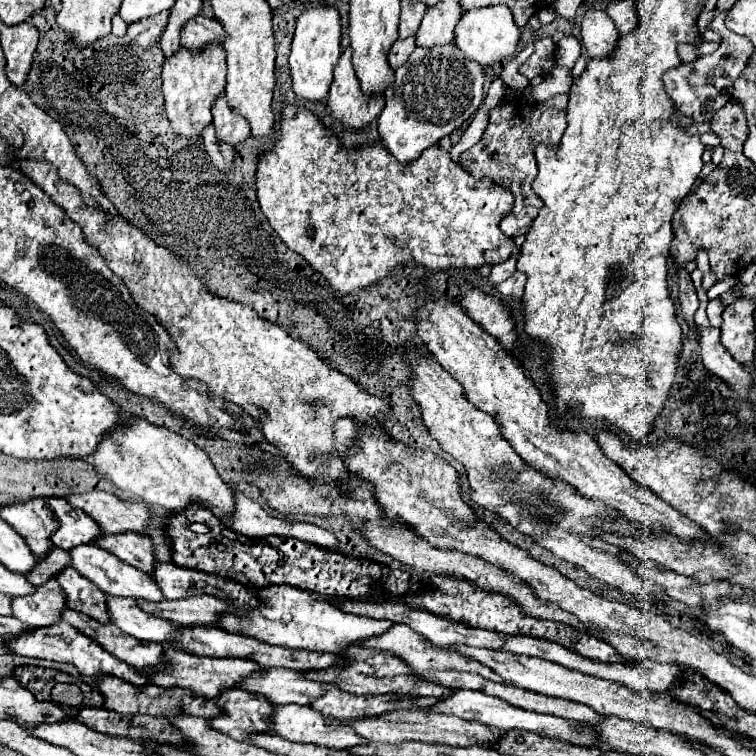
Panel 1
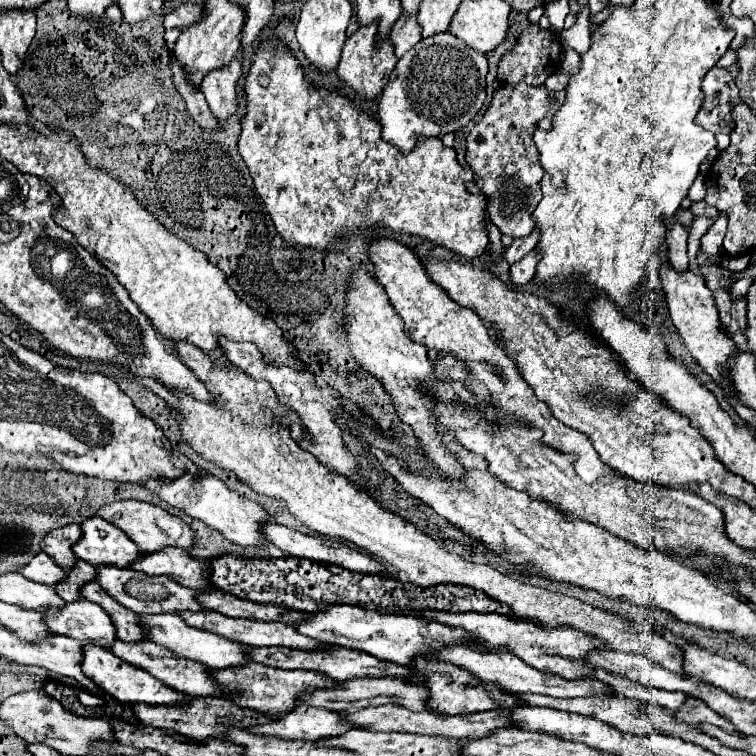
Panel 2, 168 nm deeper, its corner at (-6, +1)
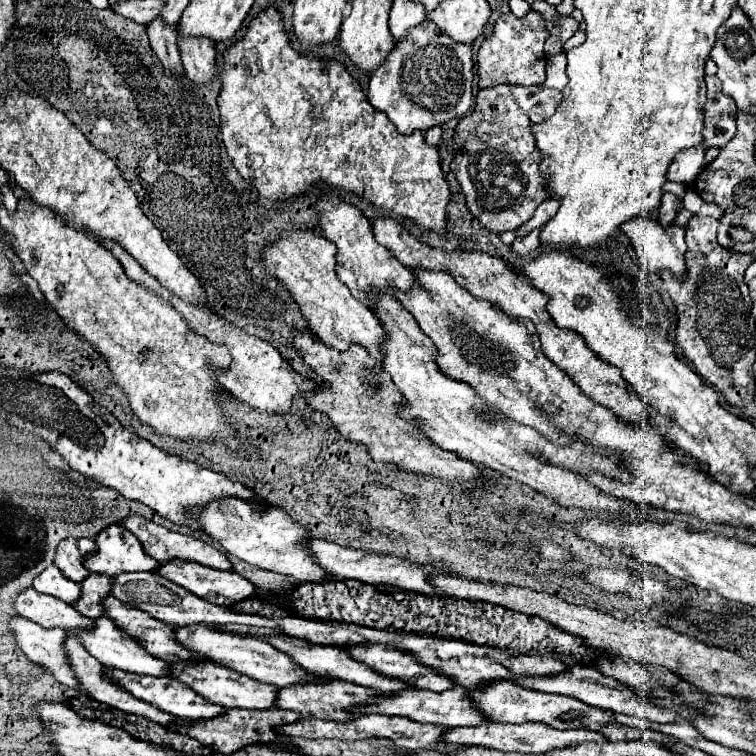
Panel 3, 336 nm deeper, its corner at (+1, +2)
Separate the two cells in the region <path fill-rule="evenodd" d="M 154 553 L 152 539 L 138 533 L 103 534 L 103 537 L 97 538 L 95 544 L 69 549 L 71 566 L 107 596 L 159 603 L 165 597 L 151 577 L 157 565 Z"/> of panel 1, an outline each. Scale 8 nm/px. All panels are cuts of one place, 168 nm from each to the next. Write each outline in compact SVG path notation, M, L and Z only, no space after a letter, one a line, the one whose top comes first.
M138 533L103 534L103 537L97 538L95 545L112 553L112 556L124 561L125 564L140 569L140 572L153 575L157 560L154 557L152 539L148 535Z
M79 545L69 549L69 556L71 566L80 572L80 576L92 581L92 584L96 585L97 589L103 591L107 596L152 603L159 603L159 601L165 600L162 590L150 574L140 572L140 569L135 569L125 564L124 561L120 561L117 557L112 556L112 553L108 553L105 549L98 547L98 545Z

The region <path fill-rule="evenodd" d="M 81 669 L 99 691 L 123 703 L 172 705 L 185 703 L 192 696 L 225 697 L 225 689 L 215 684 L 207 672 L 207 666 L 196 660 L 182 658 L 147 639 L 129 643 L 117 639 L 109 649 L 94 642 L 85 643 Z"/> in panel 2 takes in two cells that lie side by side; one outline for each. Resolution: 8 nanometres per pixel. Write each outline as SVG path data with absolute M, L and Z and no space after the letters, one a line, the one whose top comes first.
M117 639L112 642L109 648L112 653L118 658L122 658L128 662L142 668L146 672L150 673L154 678L158 678L162 683L167 684L173 690L182 692L188 697L192 696L218 696L225 697L225 689L215 684L214 679L207 672L207 666L196 662L196 660L190 660L188 658L182 658L169 652L167 648L160 644L155 644L151 640L139 640L138 642L122 642Z
M94 642L85 643L82 649L81 669L85 676L94 682L99 691L106 692L106 694L113 696L115 700L123 703L172 705L185 703L189 699L186 694L173 690L142 668L128 664L126 660L114 655L110 649L100 647L99 644L94 644Z

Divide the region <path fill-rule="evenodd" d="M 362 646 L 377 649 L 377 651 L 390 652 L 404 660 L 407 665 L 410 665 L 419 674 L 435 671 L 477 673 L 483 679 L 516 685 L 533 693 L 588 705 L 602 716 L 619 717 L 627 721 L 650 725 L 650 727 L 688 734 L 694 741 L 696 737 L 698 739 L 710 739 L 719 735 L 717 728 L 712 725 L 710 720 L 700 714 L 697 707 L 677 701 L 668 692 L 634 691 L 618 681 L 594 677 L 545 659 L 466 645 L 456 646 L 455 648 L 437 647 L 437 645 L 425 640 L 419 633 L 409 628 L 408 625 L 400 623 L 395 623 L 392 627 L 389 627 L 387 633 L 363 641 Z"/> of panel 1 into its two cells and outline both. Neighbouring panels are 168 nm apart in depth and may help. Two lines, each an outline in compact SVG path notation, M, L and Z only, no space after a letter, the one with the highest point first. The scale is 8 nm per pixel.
M395 623L392 627L389 627L387 633L363 641L362 646L377 649L377 651L390 652L404 660L407 665L410 665L410 667L419 674L426 674L435 671L460 671L477 673L477 675L481 676L483 679L507 684L504 678L500 677L497 673L494 673L492 669L483 665L483 663L480 663L480 661L475 658L466 657L464 654L457 653L455 648L437 647L437 645L425 640L425 638L420 636L419 633L416 633L416 631L409 628L408 625Z
M461 645L456 646L455 651L464 654L466 657L472 657L480 661L480 663L492 669L494 673L504 678L507 684L520 686L520 688L533 693L540 693L588 705L588 707L591 707L602 716L619 717L627 721L650 725L650 727L669 729L674 732L688 734L694 741L696 737L698 739L710 739L719 735L717 728L712 725L710 720L700 714L697 707L685 705L685 703L677 701L668 692L654 692L651 690L644 690L644 692L634 691L628 689L628 687L618 681L594 677L593 675L552 663L552 661L516 655L503 650L492 651L486 648Z

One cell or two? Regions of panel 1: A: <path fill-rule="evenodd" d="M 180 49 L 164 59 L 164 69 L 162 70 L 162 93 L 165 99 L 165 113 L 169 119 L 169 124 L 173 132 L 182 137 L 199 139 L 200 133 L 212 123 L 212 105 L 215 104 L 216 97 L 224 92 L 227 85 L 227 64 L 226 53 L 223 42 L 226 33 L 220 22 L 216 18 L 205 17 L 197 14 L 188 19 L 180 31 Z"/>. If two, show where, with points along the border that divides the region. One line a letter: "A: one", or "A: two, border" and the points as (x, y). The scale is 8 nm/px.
A: two, border (222, 44), (214, 41), (201, 49), (190, 49), (181, 46)

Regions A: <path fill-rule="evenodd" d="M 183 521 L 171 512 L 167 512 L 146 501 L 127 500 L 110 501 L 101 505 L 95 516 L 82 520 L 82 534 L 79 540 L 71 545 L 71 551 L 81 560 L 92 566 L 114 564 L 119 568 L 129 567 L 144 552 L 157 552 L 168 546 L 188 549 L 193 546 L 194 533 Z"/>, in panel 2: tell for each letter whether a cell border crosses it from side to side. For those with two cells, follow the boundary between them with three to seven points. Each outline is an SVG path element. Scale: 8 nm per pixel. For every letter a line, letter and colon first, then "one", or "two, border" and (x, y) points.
A: two, border (96, 515), (119, 527), (142, 553)

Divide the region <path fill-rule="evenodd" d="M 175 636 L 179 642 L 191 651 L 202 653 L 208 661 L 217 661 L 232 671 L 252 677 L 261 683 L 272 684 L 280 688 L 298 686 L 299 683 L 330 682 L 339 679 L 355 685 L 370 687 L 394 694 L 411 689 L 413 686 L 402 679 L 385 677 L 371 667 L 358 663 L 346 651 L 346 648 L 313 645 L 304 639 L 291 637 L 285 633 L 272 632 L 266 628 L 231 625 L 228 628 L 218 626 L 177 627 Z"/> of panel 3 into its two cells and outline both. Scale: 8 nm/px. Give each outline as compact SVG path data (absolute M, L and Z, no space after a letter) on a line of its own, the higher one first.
M234 624L229 626L228 629L231 630L231 632L238 632L244 635L262 636L267 642L274 644L275 648L279 648L279 650L286 652L287 655L291 656L291 659L295 660L295 663L306 668L306 671L318 672L330 675L334 679L339 679L340 681L347 681L348 683L354 683L355 685L378 689L378 691L383 691L386 695L411 689L413 687L411 683L407 683L407 681L395 679L394 677L385 677L385 675L382 675L382 673L379 673L378 671L374 671L371 667L364 665L363 663L358 663L358 661L351 658L351 655L346 651L346 648L329 645L313 645L314 643L309 643L307 640L287 636L285 633L272 632L272 630L267 630L266 628Z
M218 626L177 627L175 636L186 648L207 656L208 661L217 661L219 665L232 669L232 671L238 671L241 675L247 675L247 677L252 677L261 683L285 688L298 686L299 683L334 680L330 675L306 671L306 668L295 663L295 660L291 659L291 656L287 655L286 652L275 648L274 644L267 642L262 636L244 635Z

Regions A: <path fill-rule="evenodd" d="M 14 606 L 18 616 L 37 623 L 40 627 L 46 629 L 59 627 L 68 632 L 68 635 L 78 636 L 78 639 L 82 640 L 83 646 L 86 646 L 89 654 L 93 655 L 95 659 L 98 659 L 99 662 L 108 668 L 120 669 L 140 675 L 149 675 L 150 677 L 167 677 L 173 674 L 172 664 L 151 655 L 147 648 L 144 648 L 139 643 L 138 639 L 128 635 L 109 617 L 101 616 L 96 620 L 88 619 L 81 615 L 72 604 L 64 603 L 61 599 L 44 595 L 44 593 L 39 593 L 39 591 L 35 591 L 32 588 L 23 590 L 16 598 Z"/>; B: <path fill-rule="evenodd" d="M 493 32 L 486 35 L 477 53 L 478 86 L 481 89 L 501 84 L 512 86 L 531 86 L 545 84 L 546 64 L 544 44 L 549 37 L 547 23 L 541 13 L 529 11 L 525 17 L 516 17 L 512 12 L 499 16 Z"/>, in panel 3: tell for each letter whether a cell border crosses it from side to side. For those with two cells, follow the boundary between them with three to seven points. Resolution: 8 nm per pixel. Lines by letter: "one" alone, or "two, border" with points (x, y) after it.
A: two, border (94, 620), (91, 629), (74, 629), (68, 632)
B: one

